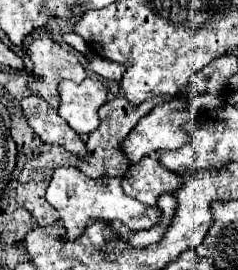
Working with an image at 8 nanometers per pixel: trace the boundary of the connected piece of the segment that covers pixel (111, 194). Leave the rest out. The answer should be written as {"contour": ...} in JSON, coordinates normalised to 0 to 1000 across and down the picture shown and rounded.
{"contour":[[[244,619],[210,663],[210,685],[193,700],[193,744],[252,789],[252,826],[277,856],[277,885],[311,893],[345,856],[361,848],[370,819],[437,819],[462,826],[479,811],[504,811],[546,856],[588,856],[588,848],[630,848],[672,819],[672,781],[664,767],[630,774],[597,759],[588,744],[555,737],[513,707],[504,663],[487,656],[412,656],[378,663],[319,619]]]}

